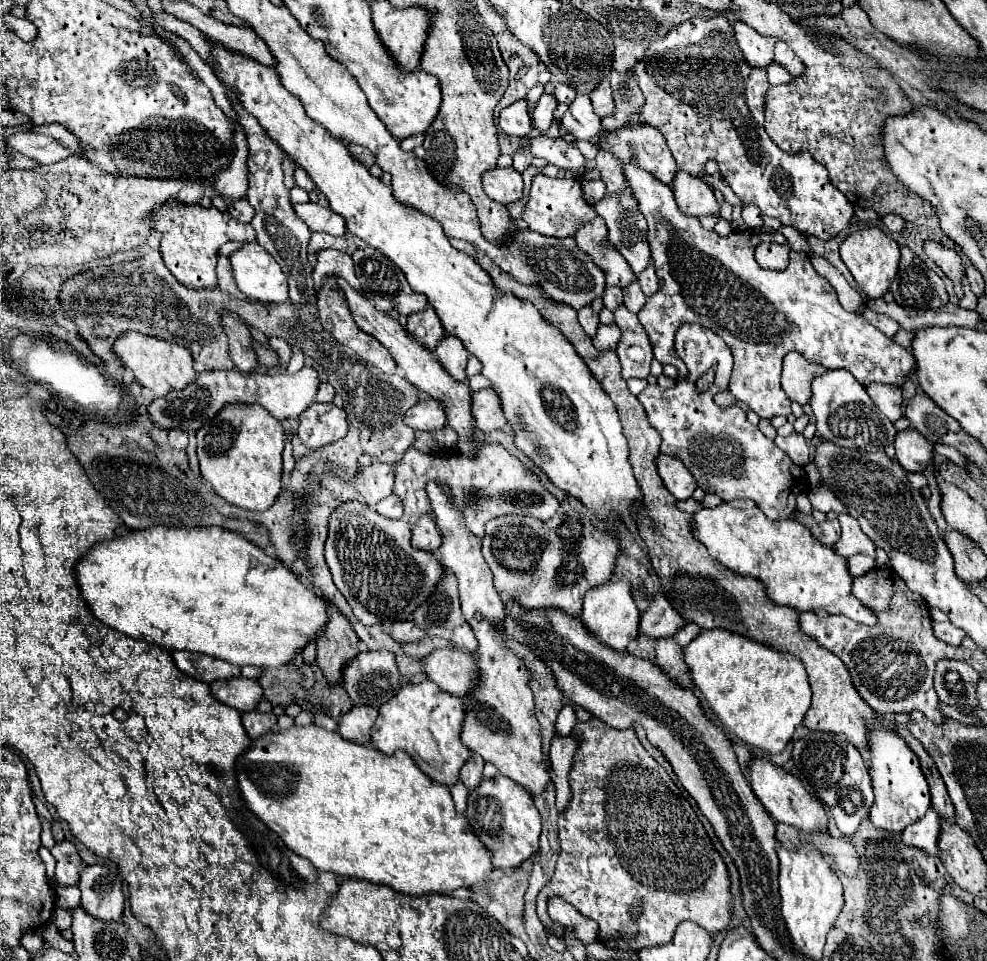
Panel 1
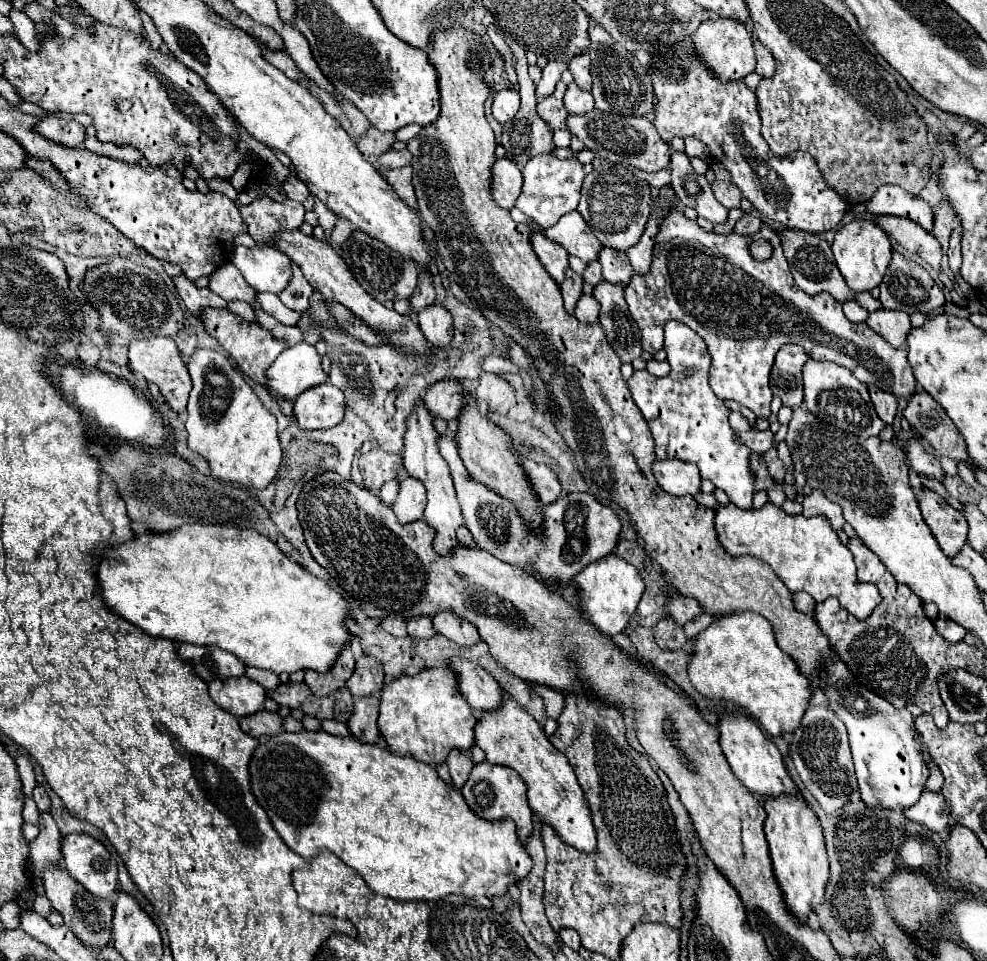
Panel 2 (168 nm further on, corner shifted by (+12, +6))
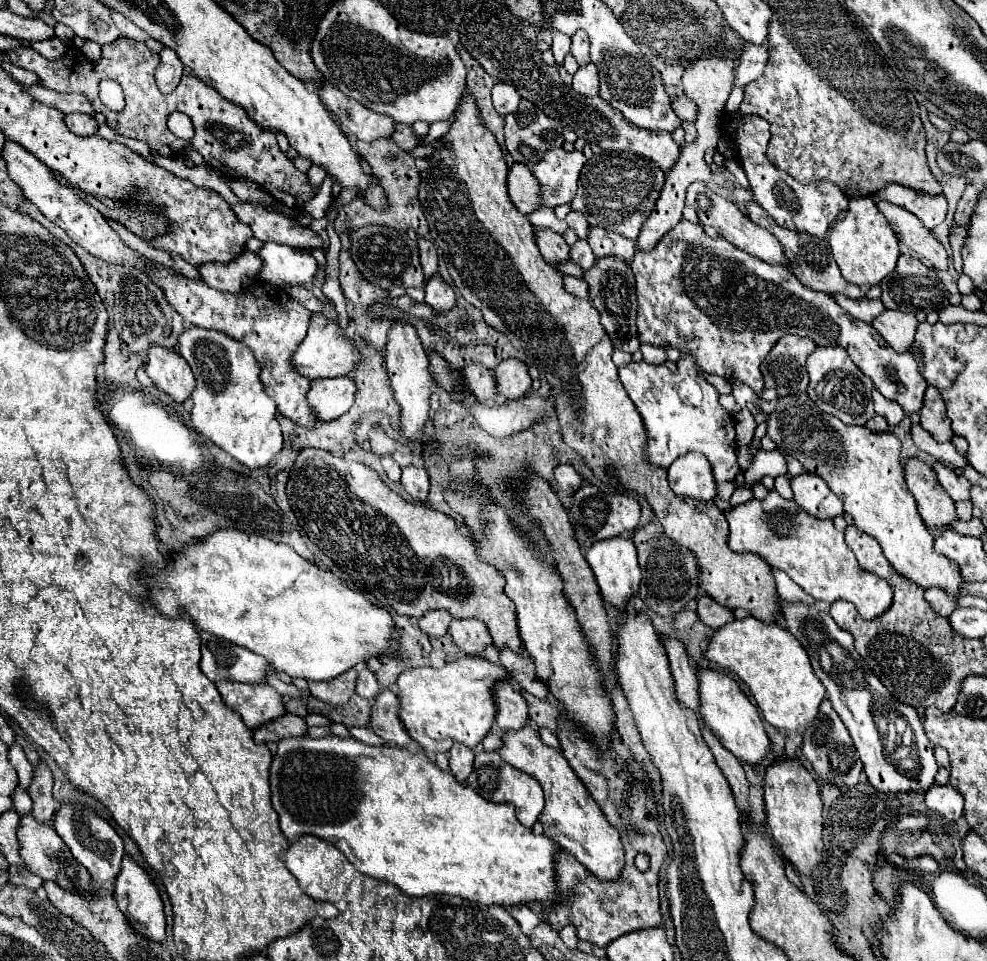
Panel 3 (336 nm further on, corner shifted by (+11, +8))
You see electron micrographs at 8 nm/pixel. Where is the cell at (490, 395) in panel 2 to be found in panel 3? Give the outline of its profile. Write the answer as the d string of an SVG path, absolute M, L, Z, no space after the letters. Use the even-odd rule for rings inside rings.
M520 359L502 361L494 369L494 375L496 375L498 391L506 399L520 399L532 387L532 377L528 373L528 365L524 361L520 361Z

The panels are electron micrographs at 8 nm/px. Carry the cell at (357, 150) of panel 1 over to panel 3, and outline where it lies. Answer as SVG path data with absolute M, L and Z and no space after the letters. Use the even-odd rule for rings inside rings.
M398 125L396 131L394 131L394 135L392 135L392 139L396 141L398 147L402 147L402 149L406 149L406 151L412 151L412 149L418 147L420 141L422 141L422 137L418 137L418 135L412 131L410 125L408 125L408 127Z

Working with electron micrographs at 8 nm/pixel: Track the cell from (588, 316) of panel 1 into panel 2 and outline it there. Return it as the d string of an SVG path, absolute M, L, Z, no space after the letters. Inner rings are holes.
M571 269L565 271L565 281L561 285L561 295L565 299L565 307L567 313L573 315L575 313L575 301L579 301L579 297L583 295L583 279L579 275L575 275Z

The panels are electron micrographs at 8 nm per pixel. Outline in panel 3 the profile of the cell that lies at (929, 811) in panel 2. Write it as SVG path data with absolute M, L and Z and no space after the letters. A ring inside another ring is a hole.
M932 785L926 791L926 805L928 809L940 813L942 817L956 821L958 817L962 817L964 797L960 795L960 791L954 791L950 785Z

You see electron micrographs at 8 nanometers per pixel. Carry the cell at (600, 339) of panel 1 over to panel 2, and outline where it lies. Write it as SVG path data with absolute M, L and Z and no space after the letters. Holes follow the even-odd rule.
M583 295L577 303L575 317L581 325L595 325L599 323L599 303L591 295Z

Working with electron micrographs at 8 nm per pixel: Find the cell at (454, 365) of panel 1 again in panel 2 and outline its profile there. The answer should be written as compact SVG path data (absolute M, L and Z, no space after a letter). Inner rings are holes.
M431 305L419 313L419 329L435 347L447 347L453 339L453 319L441 305Z

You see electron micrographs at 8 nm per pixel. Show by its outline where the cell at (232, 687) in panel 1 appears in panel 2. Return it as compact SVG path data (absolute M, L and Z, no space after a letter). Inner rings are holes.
M245 675L209 681L209 695L235 717L257 713L265 701L265 689Z

